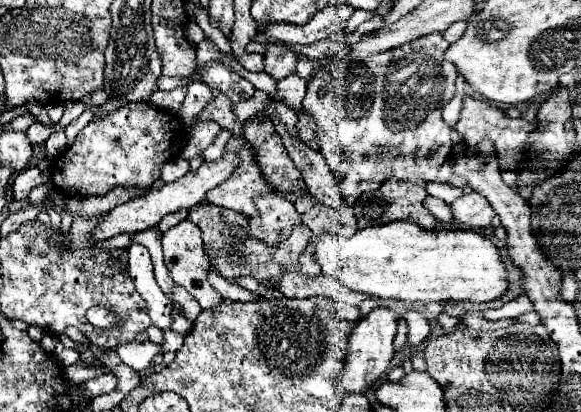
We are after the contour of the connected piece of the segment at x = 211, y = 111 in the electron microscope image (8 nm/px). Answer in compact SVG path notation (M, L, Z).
M218 93L218 95L214 97L214 101L198 115L198 121L200 121L200 119L214 119L220 127L230 129L232 135L240 137L240 135L242 135L242 123L238 123L238 121L234 119L232 105L234 105L234 103L232 103L228 97L224 97L222 93Z

